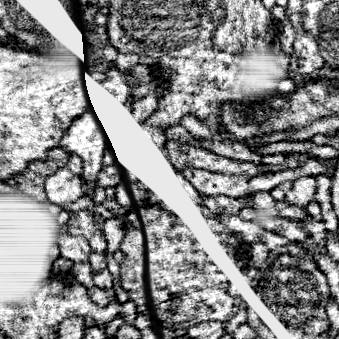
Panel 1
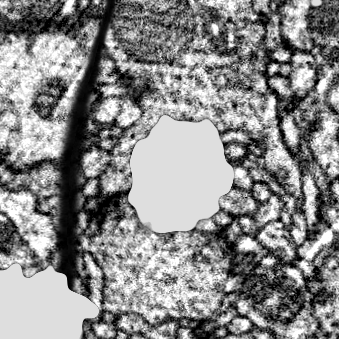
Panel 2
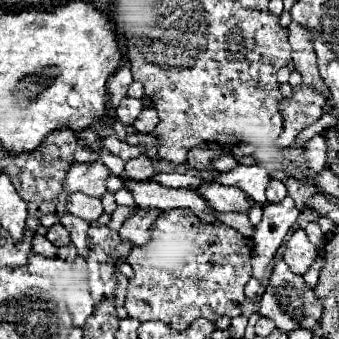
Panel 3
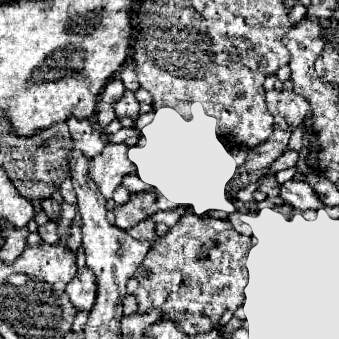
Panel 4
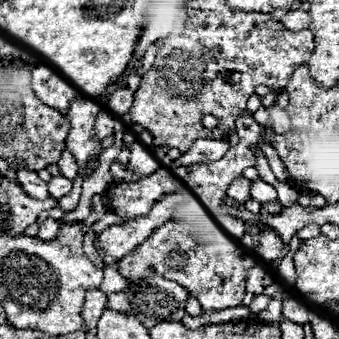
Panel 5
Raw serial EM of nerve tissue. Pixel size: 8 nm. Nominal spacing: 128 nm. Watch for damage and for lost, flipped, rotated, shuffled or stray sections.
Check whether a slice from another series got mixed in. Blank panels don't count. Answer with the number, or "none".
none

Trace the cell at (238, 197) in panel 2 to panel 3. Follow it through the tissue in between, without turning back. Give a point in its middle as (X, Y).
(224, 199)

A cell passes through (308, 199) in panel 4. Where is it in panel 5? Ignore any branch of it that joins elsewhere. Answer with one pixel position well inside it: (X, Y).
(263, 192)

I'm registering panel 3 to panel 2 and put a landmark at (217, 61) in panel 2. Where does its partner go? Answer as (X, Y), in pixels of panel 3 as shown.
(233, 63)

